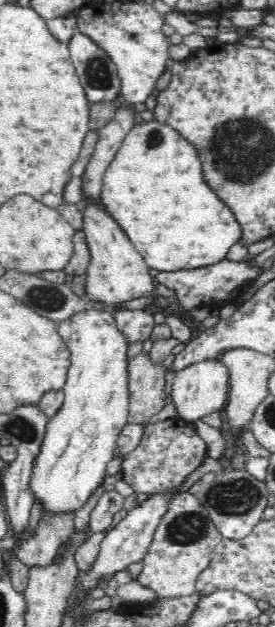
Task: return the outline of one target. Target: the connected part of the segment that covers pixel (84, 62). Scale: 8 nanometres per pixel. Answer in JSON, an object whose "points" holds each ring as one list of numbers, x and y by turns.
{"points":[[77,32,68,42,68,50,89,104,113,102,119,96,120,80,105,52]]}

